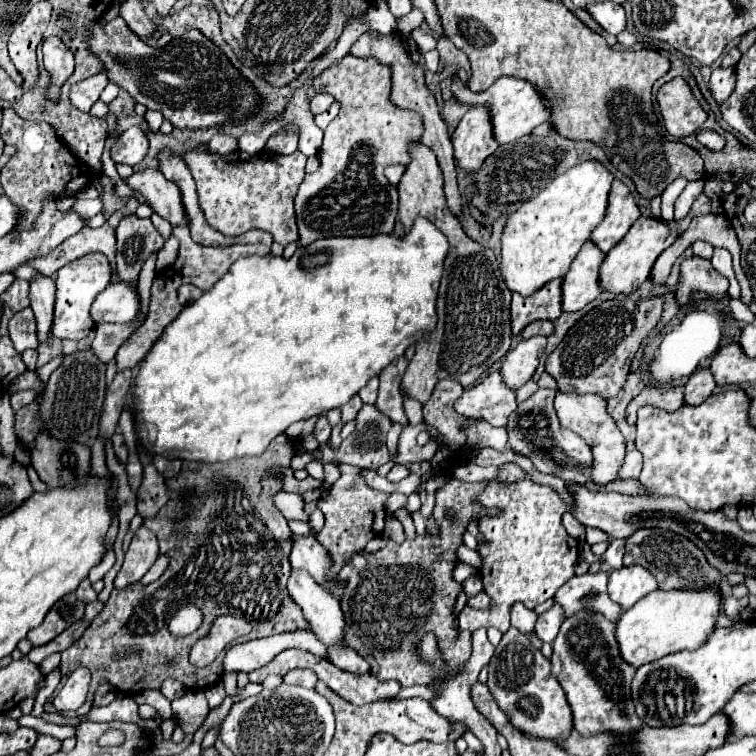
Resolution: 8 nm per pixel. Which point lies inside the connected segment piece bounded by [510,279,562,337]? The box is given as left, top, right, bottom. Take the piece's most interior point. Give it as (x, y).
(545, 304)

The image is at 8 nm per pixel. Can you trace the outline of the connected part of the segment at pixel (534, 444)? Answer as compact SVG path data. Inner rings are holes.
M538 389L532 397L518 403L518 409L510 413L506 431L508 431L508 445L512 451L526 455L534 467L542 473L560 477L562 481L586 485L592 481L592 451L590 445L580 439L570 429L564 429L554 411L554 389Z

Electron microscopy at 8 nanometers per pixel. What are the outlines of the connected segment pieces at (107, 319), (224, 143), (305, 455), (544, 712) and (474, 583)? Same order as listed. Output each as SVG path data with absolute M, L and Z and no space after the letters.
M124 283L108 285L92 303L92 309L90 309L92 321L96 325L98 323L128 323L128 321L132 321L132 317L138 313L138 295L136 295L136 291L130 291L130 287L136 287L136 283L132 283L132 285L124 285Z
M214 133L212 139L208 141L208 145L216 151L216 153L224 153L230 155L232 151L238 151L238 139L226 133Z
M304 451L295 455L291 461L291 468L296 471L300 469L305 469L306 465L310 463L313 458L313 451Z
M510 627L498 643L488 671L490 693L516 729L544 739L564 737L572 729L572 711L560 683L550 675L550 661L532 645L528 635Z
M472 575L472 577L468 577L468 579L462 583L462 587L464 587L464 593L466 593L468 597L474 597L476 593L480 593L480 591L482 591L480 577L478 577L478 575Z

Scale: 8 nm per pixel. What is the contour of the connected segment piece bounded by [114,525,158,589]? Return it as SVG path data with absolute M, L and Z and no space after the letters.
M140 527L134 537L132 543L126 551L124 563L118 571L118 577L114 581L114 587L124 587L130 583L136 583L142 579L142 575L154 565L154 561L158 559L158 543L156 543L156 535L148 529L148 527Z

